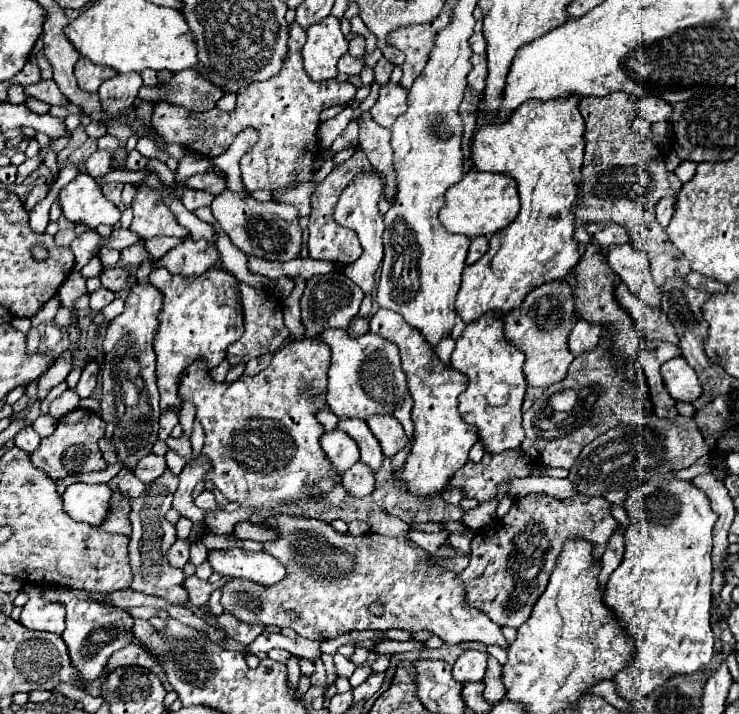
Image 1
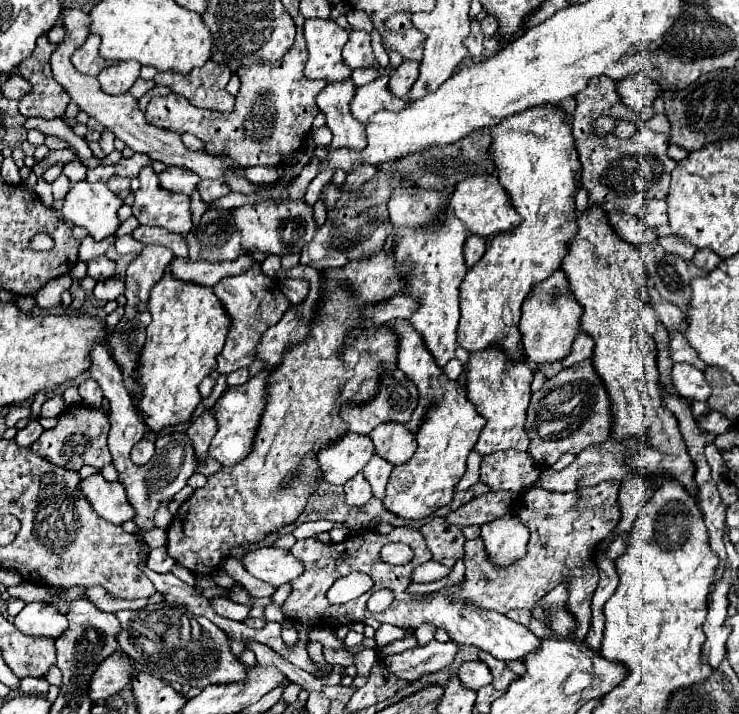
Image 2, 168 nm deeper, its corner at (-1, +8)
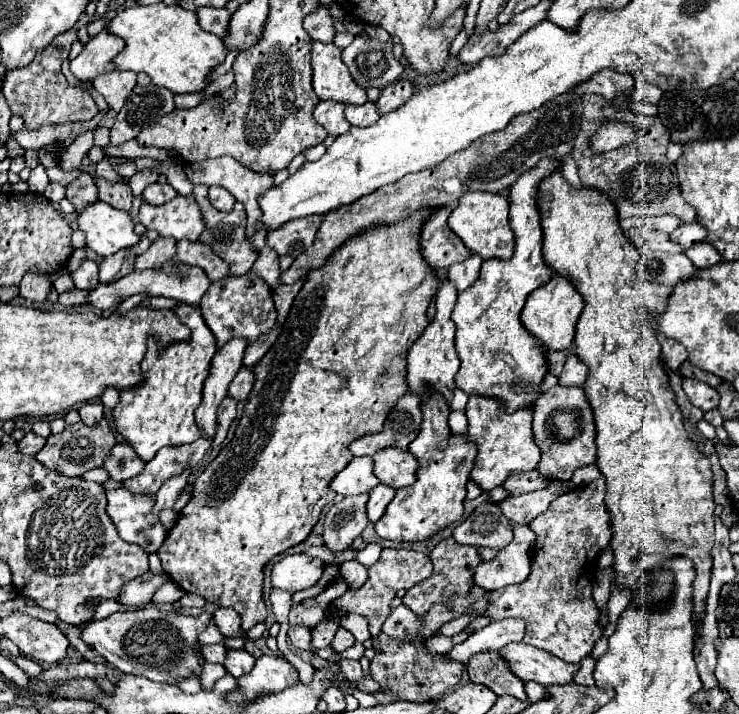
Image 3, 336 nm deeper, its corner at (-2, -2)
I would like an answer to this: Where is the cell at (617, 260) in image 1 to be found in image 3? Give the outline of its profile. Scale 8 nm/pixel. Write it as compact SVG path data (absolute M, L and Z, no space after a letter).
M668 338L662 342L662 360L668 368L678 372L678 364L682 364L682 360L686 360L686 358L688 358L688 352L678 340Z

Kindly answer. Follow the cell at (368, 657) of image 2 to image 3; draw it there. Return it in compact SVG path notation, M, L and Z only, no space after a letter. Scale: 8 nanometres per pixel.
M340 660L340 668L346 674L346 678L352 682L360 682L364 678L364 672L358 660Z

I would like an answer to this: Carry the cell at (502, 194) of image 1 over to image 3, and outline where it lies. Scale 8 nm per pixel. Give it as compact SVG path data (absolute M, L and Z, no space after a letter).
M466 192L448 218L448 226L474 252L486 258L510 258L514 254L514 232L508 226L508 200L494 192Z

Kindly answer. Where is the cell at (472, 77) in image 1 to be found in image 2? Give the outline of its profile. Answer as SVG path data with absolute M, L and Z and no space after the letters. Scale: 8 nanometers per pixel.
M473 18L471 32L465 38L465 48L469 50L471 56L481 56L483 54L483 38L485 38L485 34L481 30L481 22L477 18Z

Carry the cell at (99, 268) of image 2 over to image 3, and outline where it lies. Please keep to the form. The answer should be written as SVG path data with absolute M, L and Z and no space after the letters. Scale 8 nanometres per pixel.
M84 260L82 266L72 274L76 288L92 290L98 286L98 264L92 260Z

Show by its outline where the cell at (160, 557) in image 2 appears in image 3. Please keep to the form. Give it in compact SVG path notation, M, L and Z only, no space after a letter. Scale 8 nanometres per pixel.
M148 570L146 574L130 580L130 584L126 584L126 588L122 588L122 596L118 598L118 602L128 604L128 606L140 606L152 600L154 592L166 584L170 578L164 572L152 572Z

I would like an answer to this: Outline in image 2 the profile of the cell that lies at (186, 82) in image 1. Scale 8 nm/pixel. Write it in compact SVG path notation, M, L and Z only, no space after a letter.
M209 60L205 66L191 70L187 76L157 72L153 80L155 84L173 88L173 92L181 94L197 108L231 112L235 106L235 96L231 96L225 90L229 78L231 78L231 70L227 66L221 66Z

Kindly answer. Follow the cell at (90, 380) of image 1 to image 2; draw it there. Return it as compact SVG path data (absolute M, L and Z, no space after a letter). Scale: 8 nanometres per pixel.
M93 378L85 380L85 382L79 386L79 394L81 394L81 398L83 398L83 404L87 404L87 406L99 408L99 406L103 404L101 388L97 386L97 382L93 382Z

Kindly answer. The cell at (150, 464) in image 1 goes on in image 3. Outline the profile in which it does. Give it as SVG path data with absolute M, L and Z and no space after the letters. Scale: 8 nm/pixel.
M116 444L112 448L112 454L110 454L110 460L106 460L104 464L104 470L108 470L110 478L112 480L128 480L128 478L134 478L138 476L138 472L142 472L146 466L146 462L142 462L134 448L130 444Z

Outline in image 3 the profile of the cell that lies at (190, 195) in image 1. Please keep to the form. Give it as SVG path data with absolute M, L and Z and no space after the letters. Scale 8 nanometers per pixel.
M212 186L212 188L210 188L208 200L210 200L210 204L212 204L216 210L224 210L224 212L232 210L232 206L234 206L234 202L236 202L234 196L232 196L228 190L218 188L218 186Z

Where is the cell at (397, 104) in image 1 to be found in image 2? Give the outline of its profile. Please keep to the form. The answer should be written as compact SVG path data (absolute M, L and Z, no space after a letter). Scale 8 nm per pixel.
M379 76L377 80L373 80L371 84L367 86L361 86L357 88L349 108L351 108L351 114L361 122L365 124L367 118L371 118L375 112L379 110L391 110L391 112L397 112L405 106L405 100L401 98L395 98L389 88L387 88L387 82L389 78L387 76Z

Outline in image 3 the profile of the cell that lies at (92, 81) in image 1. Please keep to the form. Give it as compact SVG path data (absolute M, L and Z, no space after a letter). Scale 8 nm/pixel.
M106 30L98 36L90 38L90 42L84 46L84 50L70 60L70 72L86 82L92 82L100 74L106 72L112 58L124 48L124 42Z

